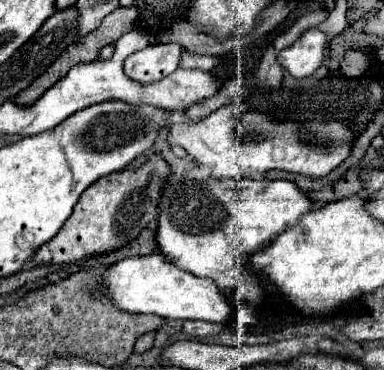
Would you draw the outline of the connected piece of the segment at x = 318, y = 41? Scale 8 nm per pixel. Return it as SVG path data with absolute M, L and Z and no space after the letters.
M307 29L291 47L283 49L277 59L295 79L315 73L325 55L325 35L319 29Z

